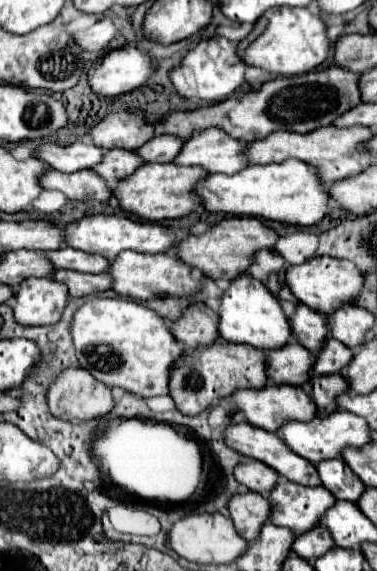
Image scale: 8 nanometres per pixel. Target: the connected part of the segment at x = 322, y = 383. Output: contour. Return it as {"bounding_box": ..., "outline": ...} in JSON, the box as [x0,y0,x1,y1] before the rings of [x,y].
{"bounding_box":[308,373,346,415],"outline":[[[338,373],[334,375],[314,375],[308,381],[310,385],[310,397],[316,403],[316,415],[324,415],[338,409],[334,403],[334,395],[340,395],[346,391],[346,379],[342,379]]]}

